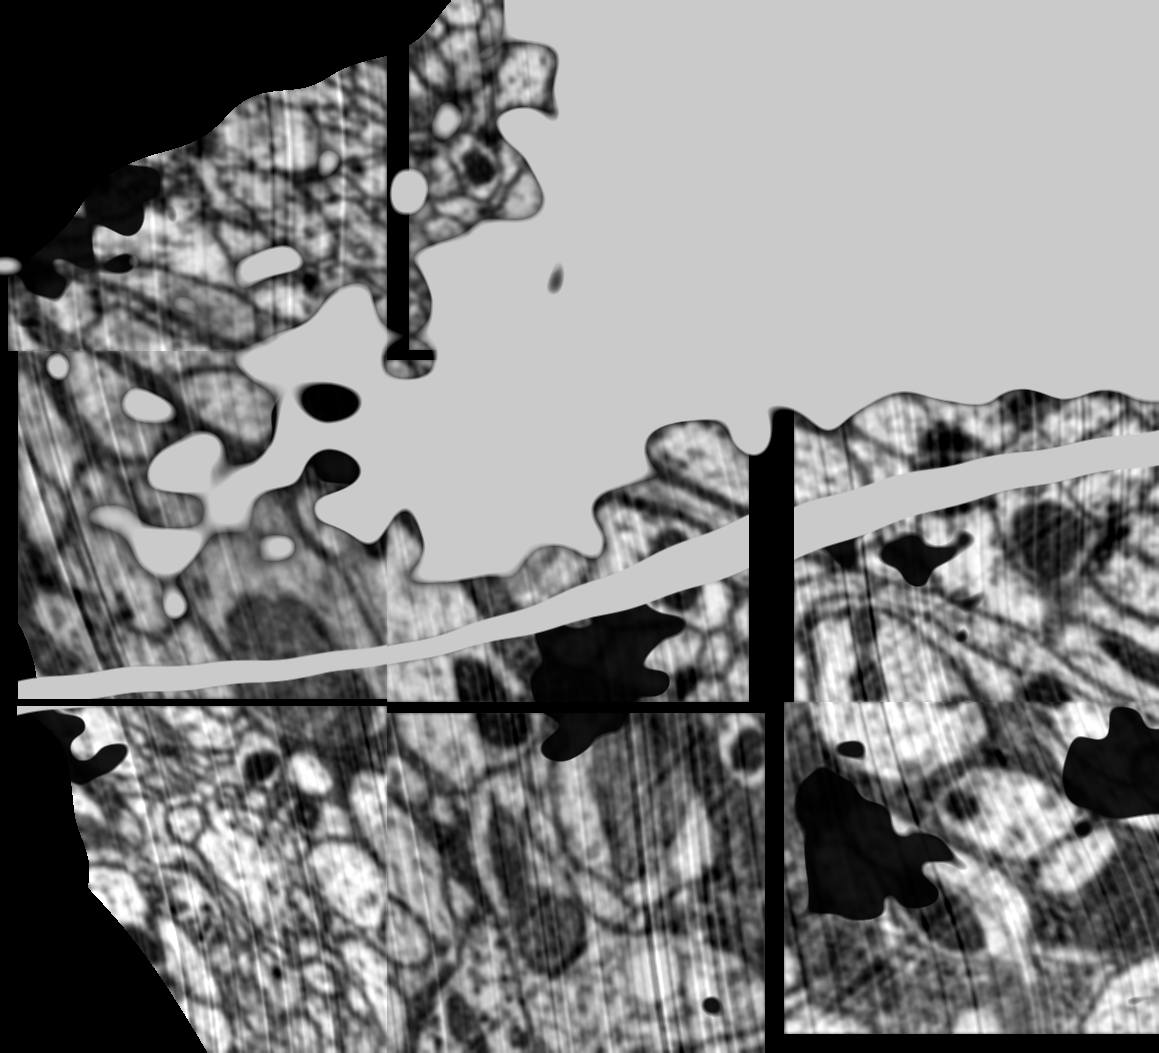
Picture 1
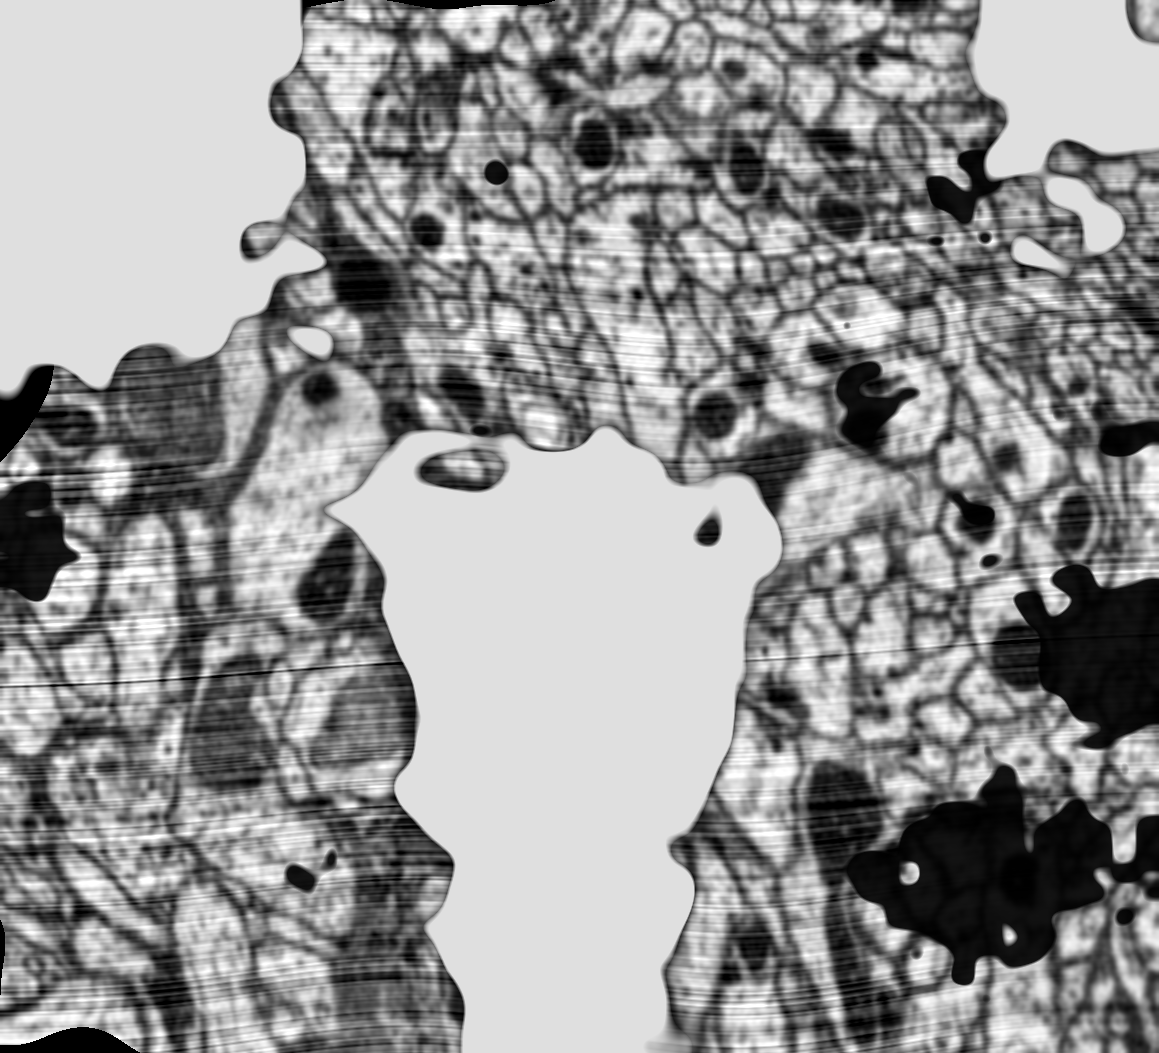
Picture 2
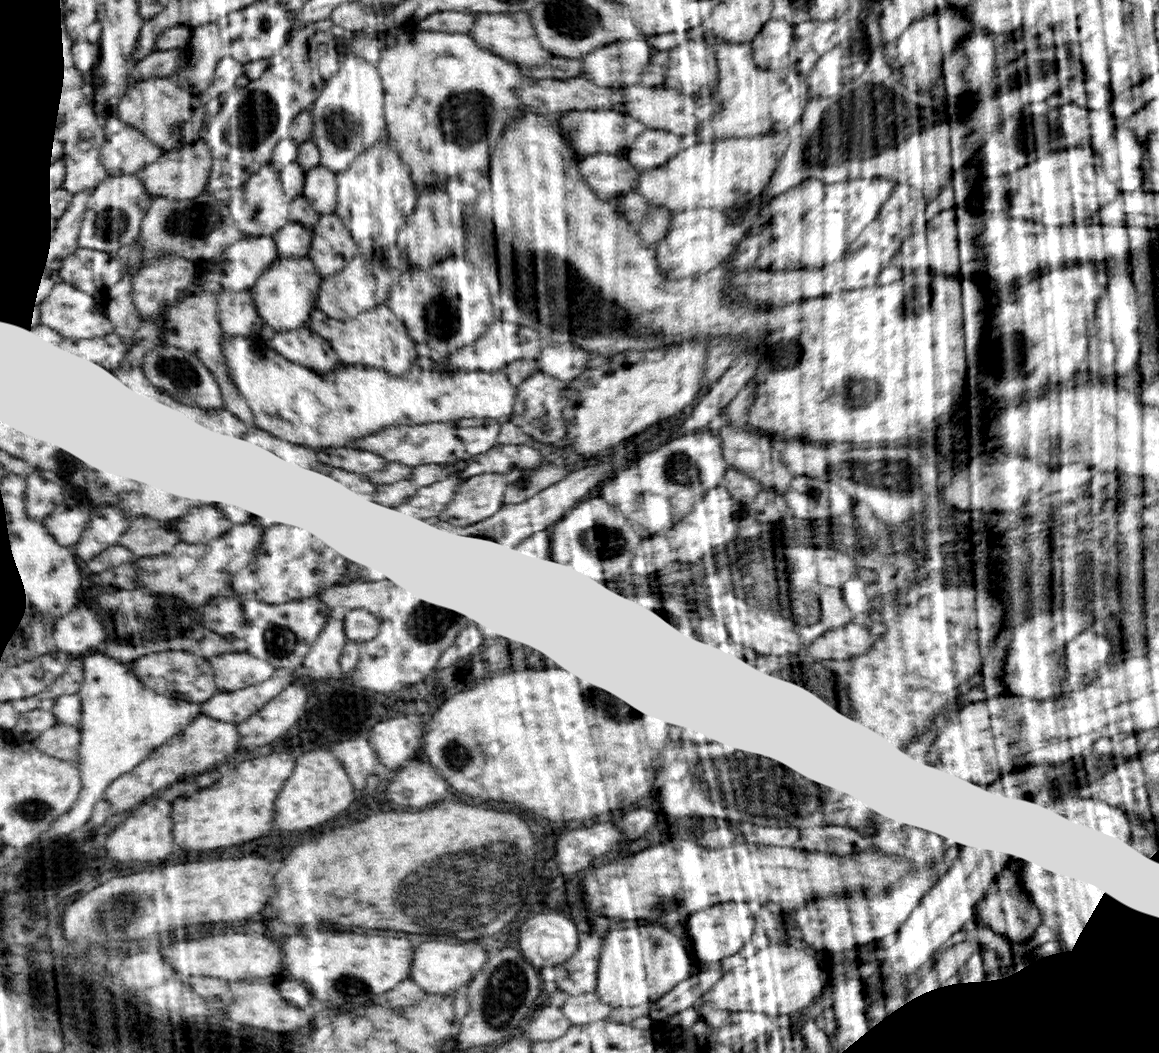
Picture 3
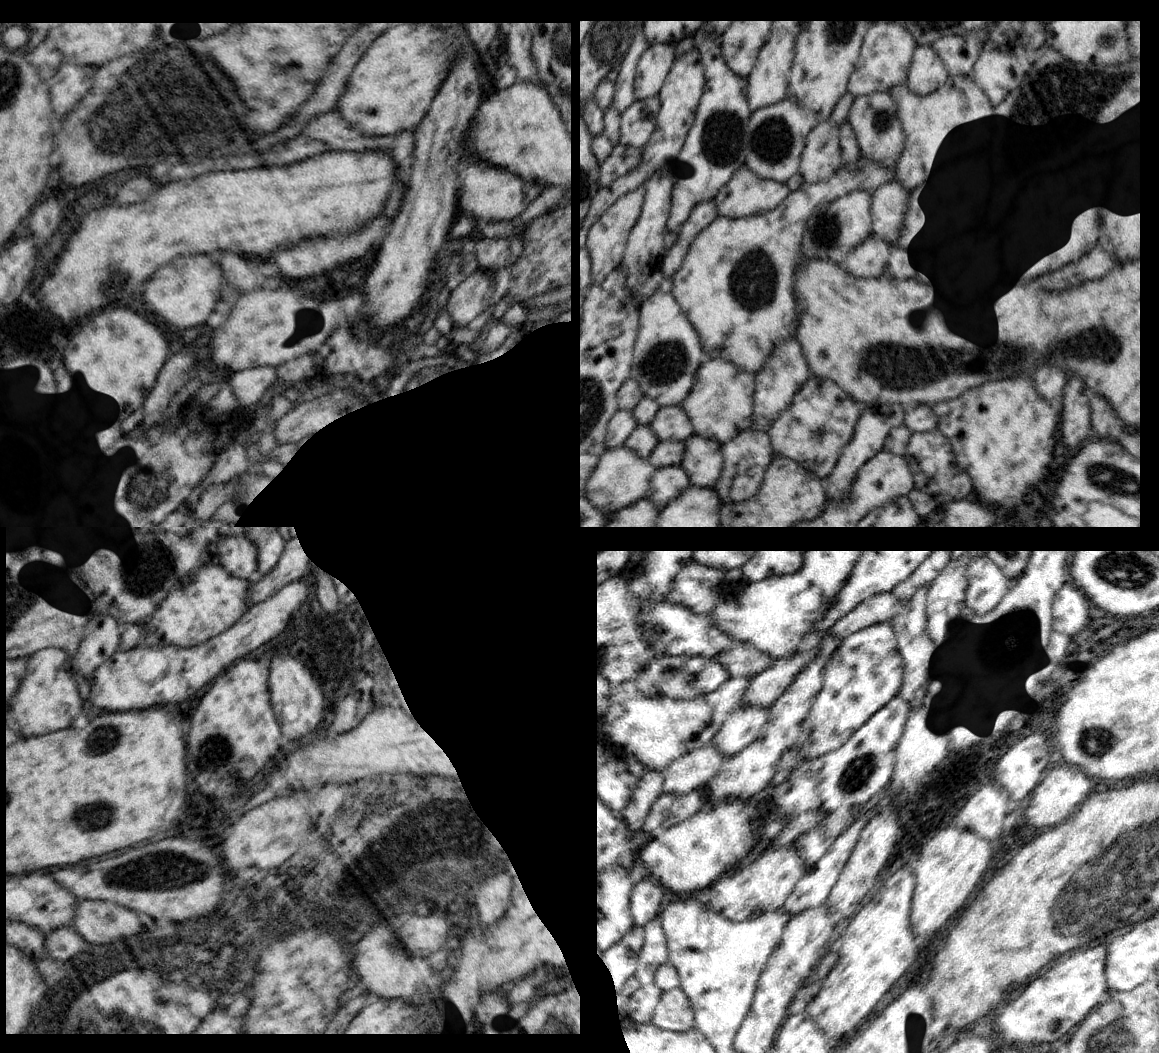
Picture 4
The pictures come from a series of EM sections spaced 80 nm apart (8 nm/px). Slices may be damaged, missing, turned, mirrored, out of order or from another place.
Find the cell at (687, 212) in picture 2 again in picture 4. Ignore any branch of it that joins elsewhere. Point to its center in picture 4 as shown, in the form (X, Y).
(697, 585)

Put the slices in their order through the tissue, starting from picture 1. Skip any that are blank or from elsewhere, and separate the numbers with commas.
1, 2, 3, 4

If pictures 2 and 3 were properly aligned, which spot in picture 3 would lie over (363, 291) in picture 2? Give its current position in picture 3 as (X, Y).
(347, 713)

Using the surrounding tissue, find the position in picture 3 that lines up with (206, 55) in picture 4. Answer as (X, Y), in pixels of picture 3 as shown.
(849, 678)

